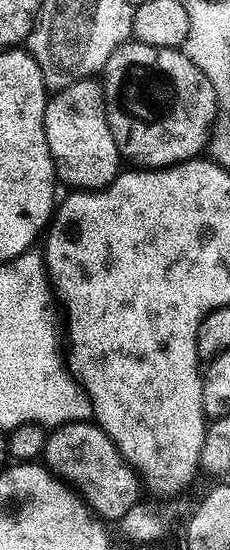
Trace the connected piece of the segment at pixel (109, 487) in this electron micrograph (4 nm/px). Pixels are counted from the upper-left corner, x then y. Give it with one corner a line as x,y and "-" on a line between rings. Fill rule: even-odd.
71,421
51,430
40,456
48,470
81,495
86,506
106,521
117,521
140,501
140,476
102,432
97,422

